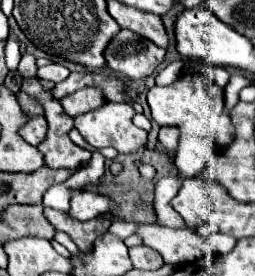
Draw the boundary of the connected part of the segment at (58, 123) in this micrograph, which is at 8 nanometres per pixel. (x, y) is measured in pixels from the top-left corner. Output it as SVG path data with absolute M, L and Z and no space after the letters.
M24 79L22 91L28 93L32 99L38 99L40 105L44 107L48 133L46 133L46 139L38 145L38 149L42 151L46 165L52 169L58 169L58 167L76 169L82 163L88 163L92 153L70 141L68 133L74 125L72 125L72 119L64 115L60 101L54 99L50 91L44 91L38 79Z

